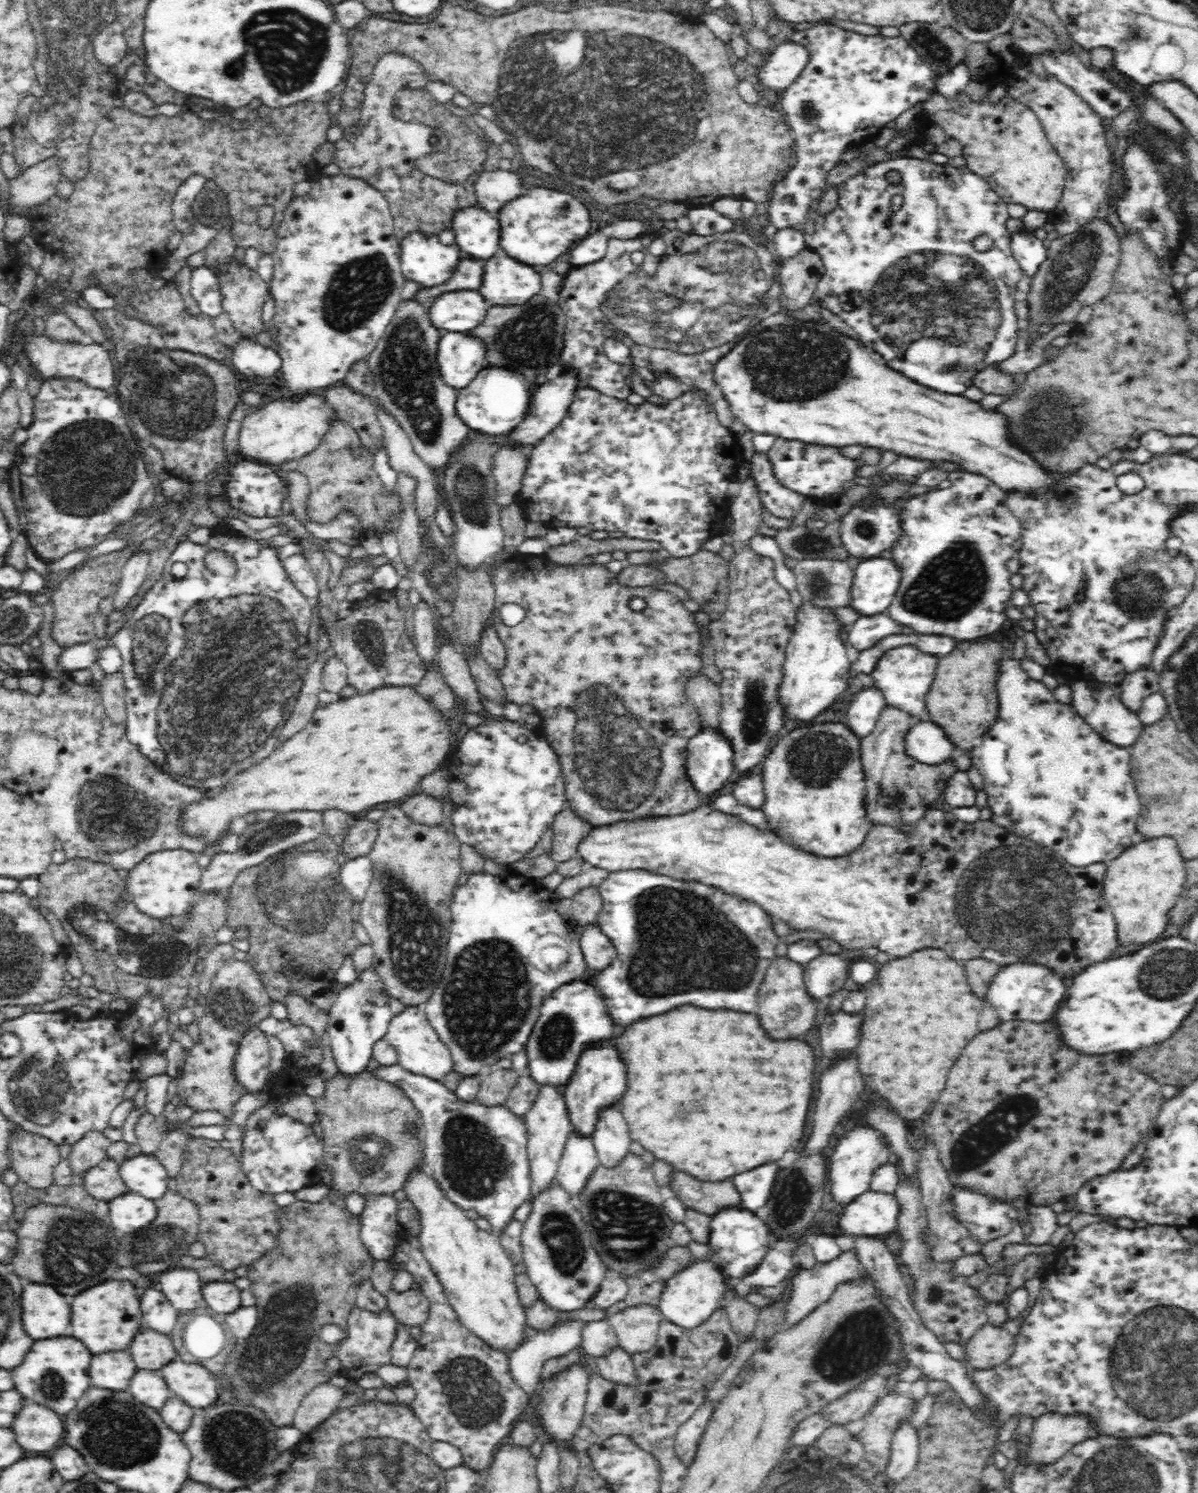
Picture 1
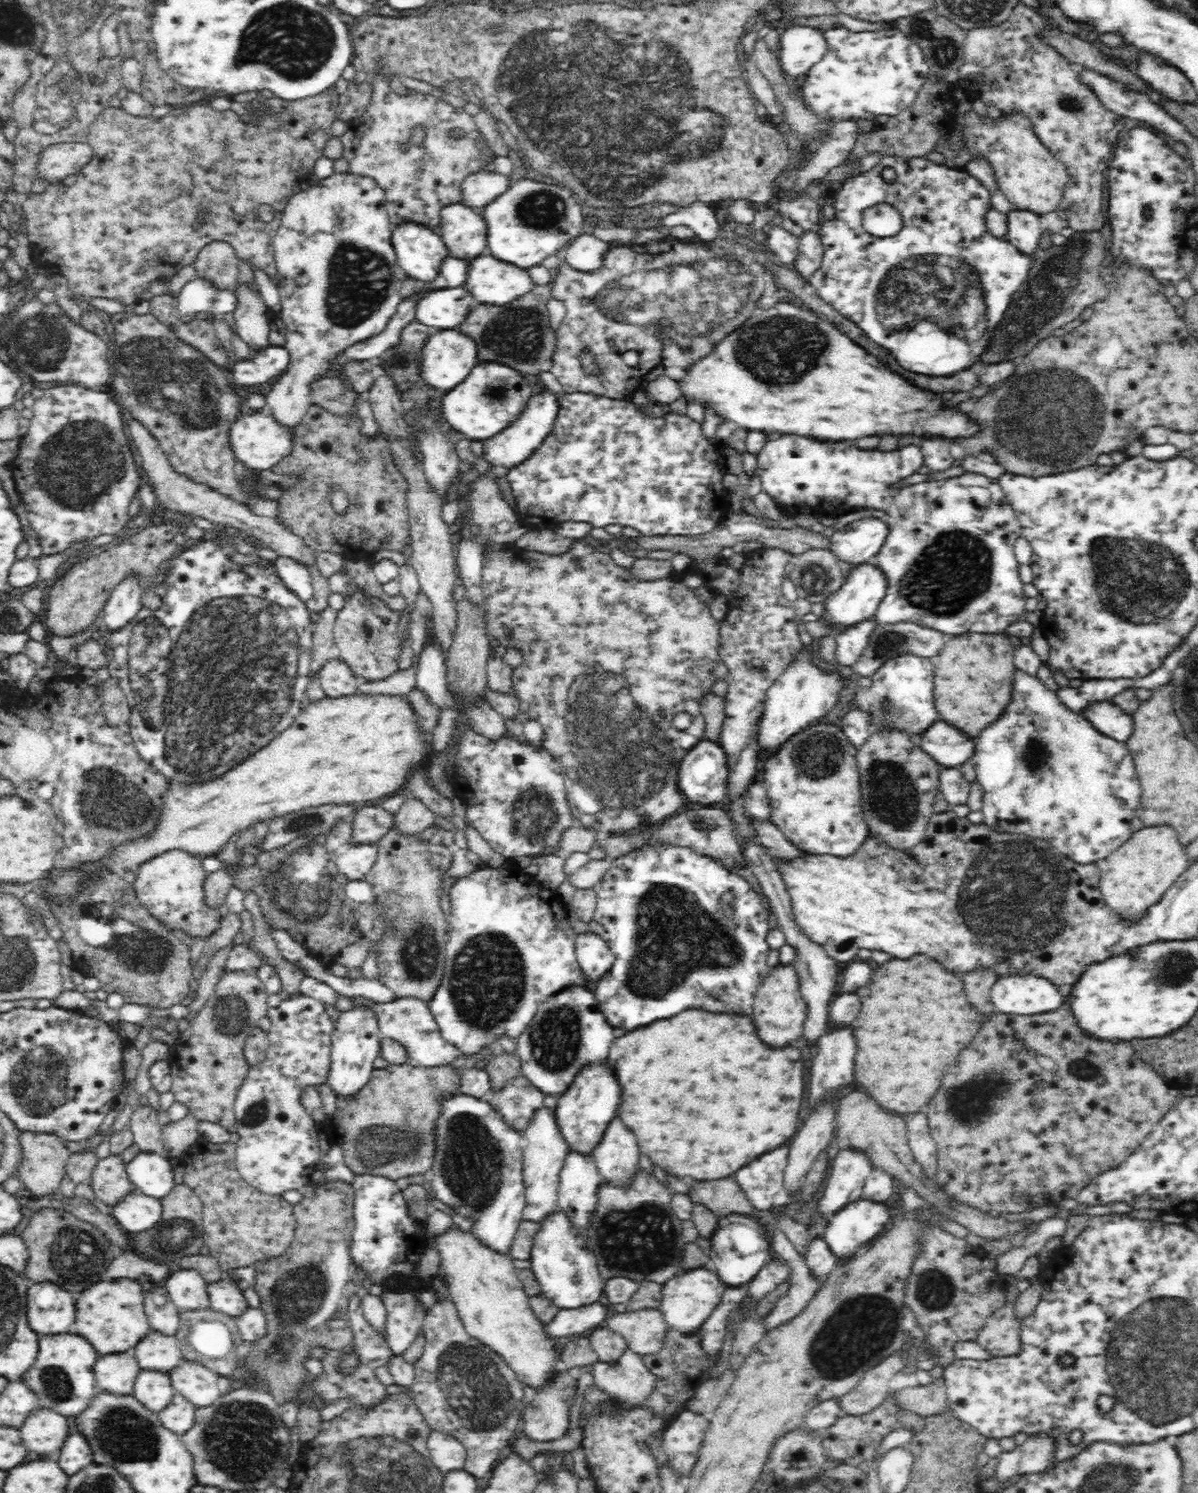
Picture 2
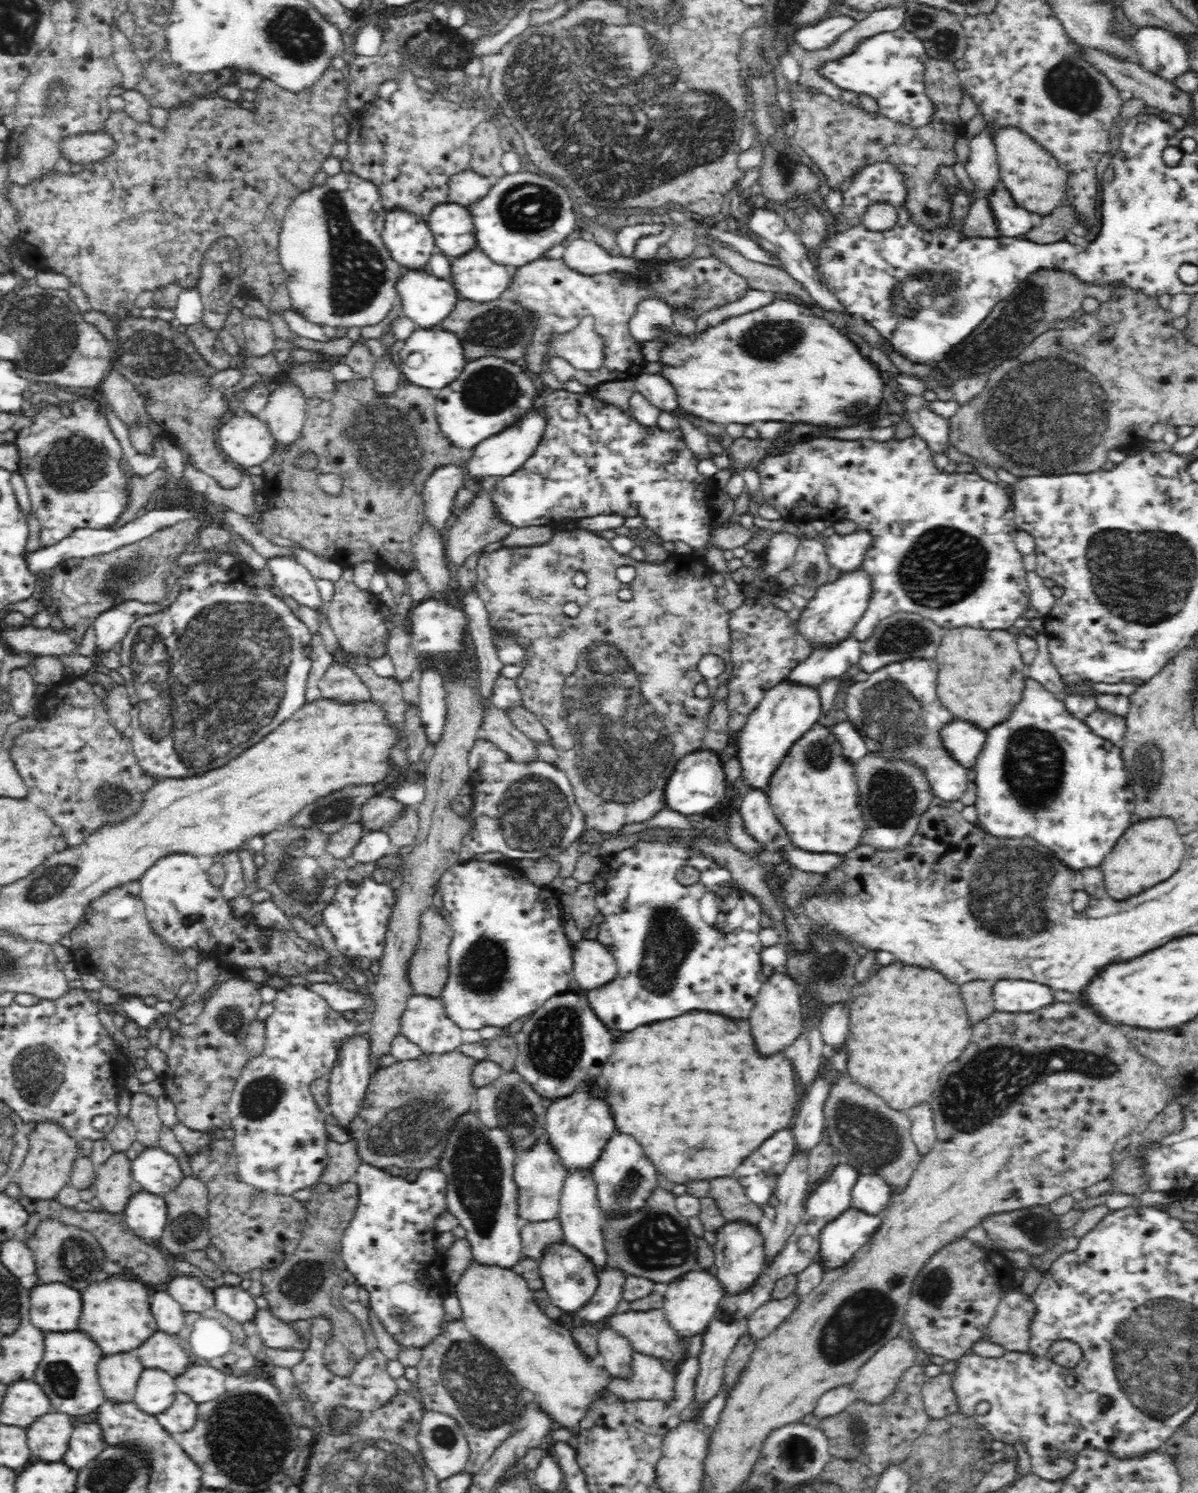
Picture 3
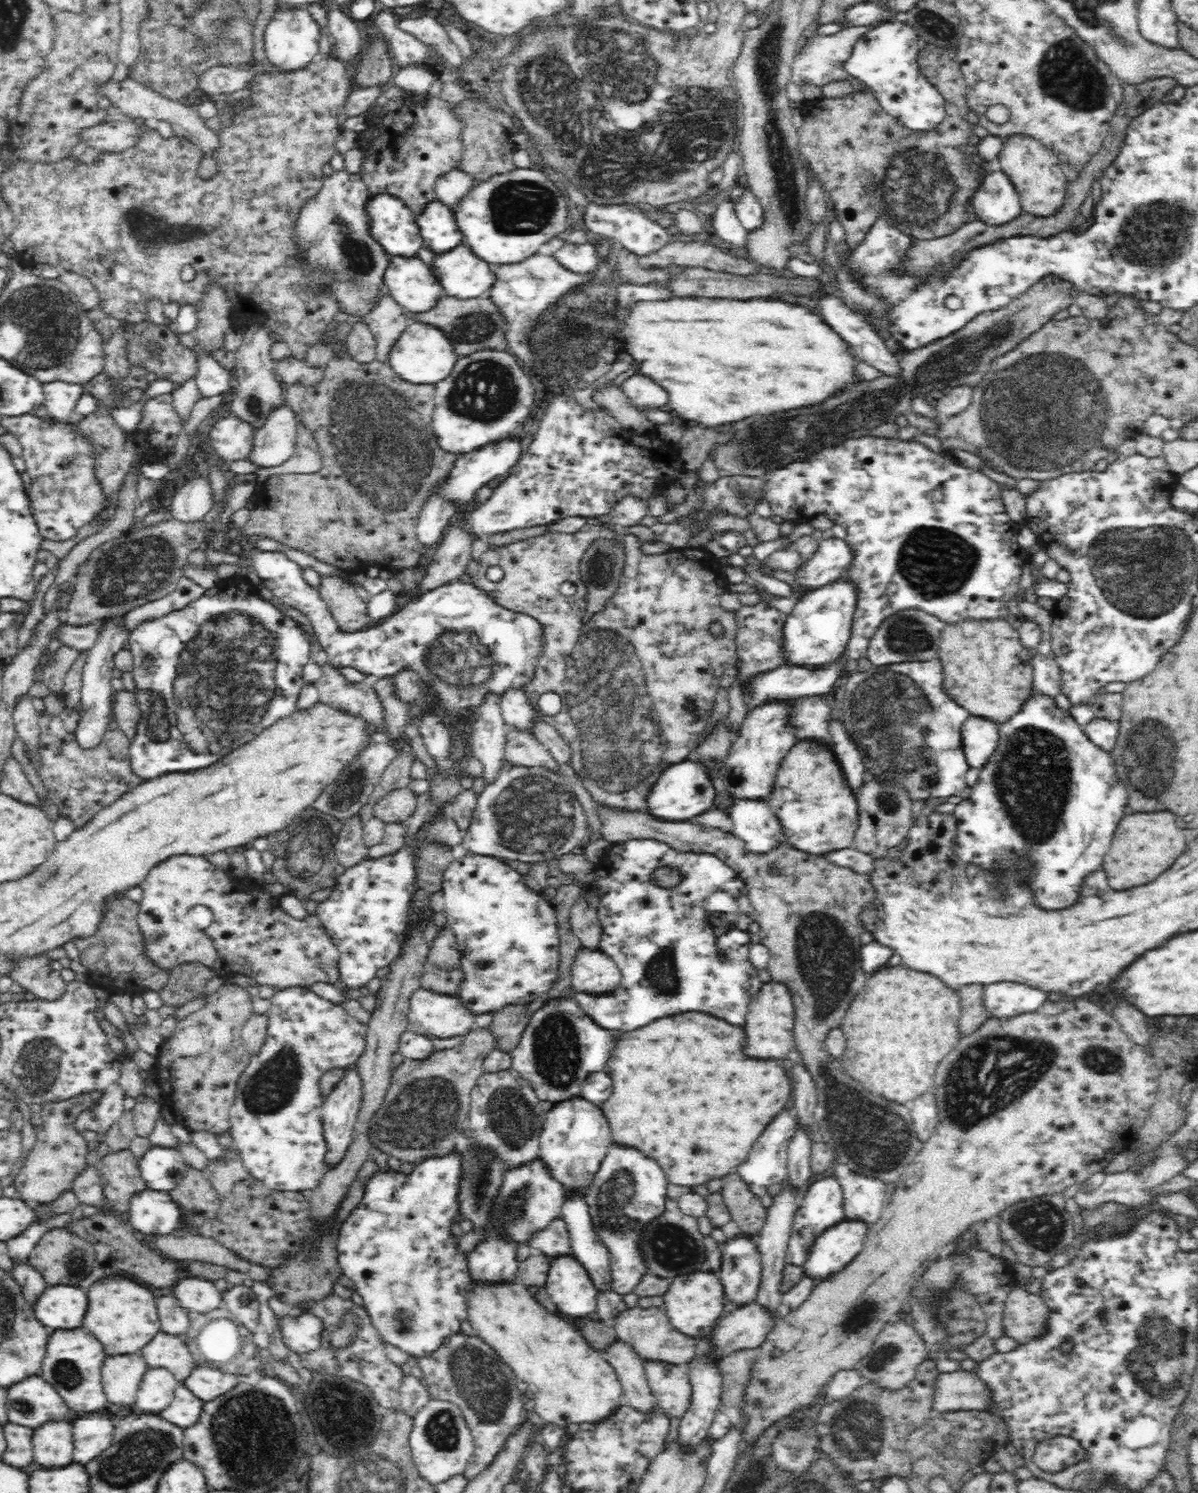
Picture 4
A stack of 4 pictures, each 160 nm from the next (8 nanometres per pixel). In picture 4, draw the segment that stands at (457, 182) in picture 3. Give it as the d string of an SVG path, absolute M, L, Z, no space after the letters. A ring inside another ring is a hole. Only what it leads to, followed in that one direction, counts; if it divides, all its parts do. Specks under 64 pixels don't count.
M454 168L434 180L432 191L438 201L453 208L475 183L466 172Z

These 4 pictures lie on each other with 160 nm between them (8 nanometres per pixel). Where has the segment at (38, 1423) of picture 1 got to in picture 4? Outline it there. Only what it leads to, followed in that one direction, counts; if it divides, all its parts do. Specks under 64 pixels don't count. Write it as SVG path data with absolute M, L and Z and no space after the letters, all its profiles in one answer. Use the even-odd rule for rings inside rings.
M50 1422L50 1426L40 1426L34 1432L34 1462L46 1470L64 1468L72 1464L72 1426L68 1422Z

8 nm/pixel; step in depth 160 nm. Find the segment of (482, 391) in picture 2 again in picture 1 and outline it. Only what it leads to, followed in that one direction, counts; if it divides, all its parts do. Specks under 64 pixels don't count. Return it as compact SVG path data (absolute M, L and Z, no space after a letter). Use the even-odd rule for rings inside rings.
M487 367L480 370L471 380L470 385L457 390L457 398L455 399L454 412L458 420L466 425L471 432L479 434L490 434L490 436L500 436L500 434L508 434L510 430L514 430L515 426L526 416L528 406L533 394L531 386L533 382L526 380L523 374L505 370L499 367Z

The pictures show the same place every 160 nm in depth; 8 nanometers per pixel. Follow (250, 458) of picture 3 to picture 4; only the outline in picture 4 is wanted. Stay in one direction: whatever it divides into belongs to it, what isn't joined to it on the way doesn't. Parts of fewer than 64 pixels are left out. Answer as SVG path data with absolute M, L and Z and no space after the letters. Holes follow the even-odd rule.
M224 415L208 424L208 439L219 456L227 463L246 460L254 430L238 417Z

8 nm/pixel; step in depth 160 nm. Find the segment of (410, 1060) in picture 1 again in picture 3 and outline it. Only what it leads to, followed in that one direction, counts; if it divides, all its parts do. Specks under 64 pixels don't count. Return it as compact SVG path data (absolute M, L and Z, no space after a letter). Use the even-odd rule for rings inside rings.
M320 982L306 984L306 986L324 998L338 1012L351 1014L357 1009L364 1008L369 1014L372 1008L372 998L370 996L361 995L356 991L348 991L338 983ZM412 995L402 1020L401 1034L421 1046L424 1053L442 1054L461 1045L462 1028L449 1017L441 997Z

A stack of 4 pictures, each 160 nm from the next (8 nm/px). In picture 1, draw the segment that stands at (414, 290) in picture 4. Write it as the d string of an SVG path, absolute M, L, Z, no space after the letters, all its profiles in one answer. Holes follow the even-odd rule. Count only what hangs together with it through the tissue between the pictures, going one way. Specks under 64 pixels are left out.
M475 290L447 292L427 306L429 322L440 331L468 333L483 322L488 302Z

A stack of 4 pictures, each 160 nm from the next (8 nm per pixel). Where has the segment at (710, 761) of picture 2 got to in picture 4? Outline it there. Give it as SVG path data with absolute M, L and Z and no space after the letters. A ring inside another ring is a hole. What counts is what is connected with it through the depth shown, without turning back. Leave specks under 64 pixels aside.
M682 761L668 766L650 786L644 798L642 812L658 822L684 822L708 811L716 800L713 784L704 767L692 761Z

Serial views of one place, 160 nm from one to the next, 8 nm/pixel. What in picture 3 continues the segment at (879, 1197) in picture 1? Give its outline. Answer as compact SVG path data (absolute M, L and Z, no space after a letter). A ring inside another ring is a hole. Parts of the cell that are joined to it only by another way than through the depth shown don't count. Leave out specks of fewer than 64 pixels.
M852 1207L829 1222L819 1234L818 1264L826 1271L846 1264L874 1234L880 1217L871 1217Z

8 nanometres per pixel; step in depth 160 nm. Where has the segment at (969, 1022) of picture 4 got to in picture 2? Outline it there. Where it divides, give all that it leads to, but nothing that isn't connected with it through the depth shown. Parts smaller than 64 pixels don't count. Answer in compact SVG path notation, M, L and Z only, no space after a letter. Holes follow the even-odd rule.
M978 970L978 974L966 974L966 978L962 978L968 1002L982 1016L989 1017L996 1012L991 999L991 990L997 980L998 978L988 970Z

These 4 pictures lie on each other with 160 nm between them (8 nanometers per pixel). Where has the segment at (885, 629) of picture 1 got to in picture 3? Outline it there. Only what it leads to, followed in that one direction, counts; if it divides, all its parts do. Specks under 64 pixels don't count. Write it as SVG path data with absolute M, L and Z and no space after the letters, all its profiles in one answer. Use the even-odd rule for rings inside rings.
M851 636L837 645L811 652L785 674L782 682L817 689L826 679L841 679L854 671L861 656L861 645Z

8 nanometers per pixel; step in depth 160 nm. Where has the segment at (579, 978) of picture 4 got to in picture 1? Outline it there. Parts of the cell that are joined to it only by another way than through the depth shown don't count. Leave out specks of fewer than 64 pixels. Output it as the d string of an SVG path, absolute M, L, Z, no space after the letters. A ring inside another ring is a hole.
M596 924L584 926L584 931L580 934L579 946L580 954L590 970L603 971L611 966L615 958L614 946Z

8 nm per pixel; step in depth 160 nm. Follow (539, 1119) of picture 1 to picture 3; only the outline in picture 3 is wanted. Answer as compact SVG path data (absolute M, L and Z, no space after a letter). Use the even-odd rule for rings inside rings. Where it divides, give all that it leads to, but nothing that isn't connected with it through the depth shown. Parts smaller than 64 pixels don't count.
M541 1142L533 1146L529 1152L516 1155L511 1176L514 1181L515 1212L518 1213L518 1218L522 1223L546 1222L558 1218L561 1192L568 1174L555 1158L554 1152L551 1152L550 1145Z

